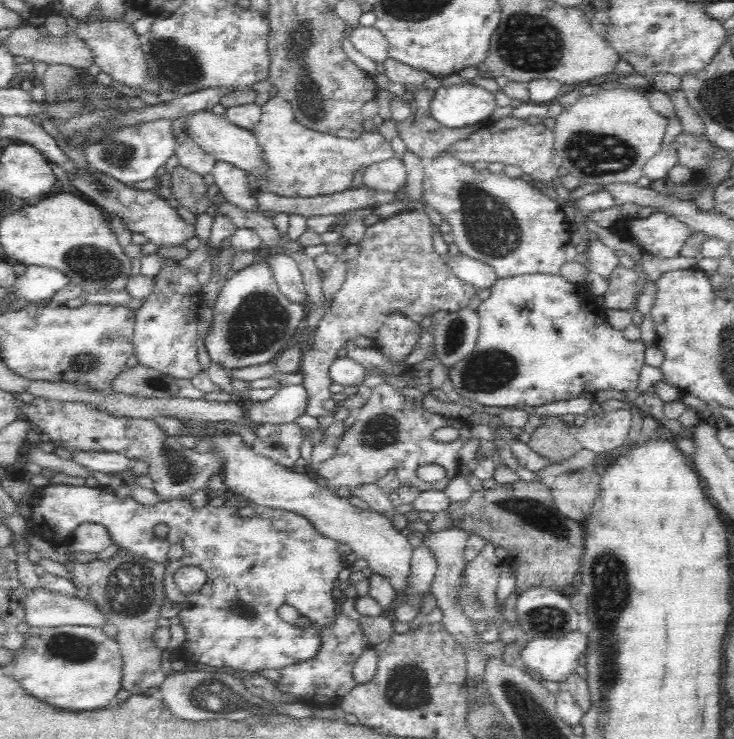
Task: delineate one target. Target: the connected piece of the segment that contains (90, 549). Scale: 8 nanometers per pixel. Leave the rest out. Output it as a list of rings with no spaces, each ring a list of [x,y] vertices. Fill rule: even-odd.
[[[84,523],[72,533],[69,550],[98,554],[113,544],[109,532],[101,524]]]

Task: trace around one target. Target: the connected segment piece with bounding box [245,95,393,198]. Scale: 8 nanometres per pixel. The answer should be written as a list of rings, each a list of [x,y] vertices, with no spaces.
[[[277,95],[270,98],[264,106],[261,107],[261,117],[251,132],[258,141],[258,148],[265,166],[267,166],[267,175],[258,175],[258,173],[246,174],[247,184],[252,192],[271,192],[278,196],[288,197],[314,197],[334,194],[349,189],[352,178],[358,170],[368,168],[372,164],[388,160],[393,157],[391,141],[386,139],[380,132],[367,132],[365,129],[356,138],[347,139],[339,136],[329,135],[323,132],[316,132],[314,129],[306,128],[300,124],[294,116],[291,105],[282,100]]]

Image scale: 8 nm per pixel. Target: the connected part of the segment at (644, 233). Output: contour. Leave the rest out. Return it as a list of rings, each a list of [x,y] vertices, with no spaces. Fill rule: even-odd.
[[[660,211],[630,222],[621,218],[613,229],[612,233],[622,241],[660,258],[678,258],[680,250],[691,234],[688,226],[682,221]]]

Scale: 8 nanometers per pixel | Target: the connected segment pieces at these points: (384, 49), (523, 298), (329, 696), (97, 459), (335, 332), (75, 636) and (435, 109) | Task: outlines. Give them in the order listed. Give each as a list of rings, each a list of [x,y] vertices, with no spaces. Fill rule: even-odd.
[[[361,26],[349,35],[350,41],[356,50],[375,63],[383,63],[390,58],[390,55],[388,55],[388,50],[390,50],[388,40],[375,26]]]
[[[536,273],[522,276],[511,276],[508,278],[497,278],[490,287],[490,296],[483,300],[475,309],[478,313],[479,337],[477,338],[474,350],[464,358],[456,362],[448,372],[448,378],[452,381],[452,386],[456,392],[457,399],[470,400],[478,402],[482,406],[542,406],[551,402],[560,402],[564,400],[572,400],[578,398],[586,392],[598,392],[598,390],[618,390],[618,392],[626,392],[635,390],[638,386],[638,375],[640,369],[644,366],[644,352],[646,352],[646,344],[640,340],[630,342],[626,340],[622,331],[617,331],[607,322],[604,314],[604,307],[595,301],[595,296],[590,293],[586,287],[575,285],[568,282],[567,279],[558,274]]]
[[[346,599],[336,620],[322,628],[322,646],[318,654],[312,660],[304,660],[280,668],[281,677],[275,682],[276,687],[282,693],[294,694],[298,698],[306,698],[316,704],[318,702],[328,706],[338,704],[340,698],[356,686],[352,676],[353,666],[356,659],[366,650],[365,636],[359,623],[360,617],[360,613],[356,611],[356,599]]]
[[[78,452],[72,453],[72,461],[80,464],[88,471],[101,472],[107,475],[131,470],[135,464],[130,458],[120,453]]]
[[[404,210],[401,213],[398,213],[394,216],[390,216],[385,219],[381,219],[376,224],[370,225],[366,227],[366,232],[364,234],[363,240],[358,244],[360,246],[359,255],[355,259],[351,259],[348,262],[348,270],[346,270],[346,278],[341,286],[340,290],[335,294],[334,298],[332,298],[332,304],[330,304],[330,308],[326,311],[326,314],[321,318],[321,321],[318,323],[318,326],[315,330],[314,338],[312,338],[312,345],[309,350],[304,350],[304,354],[302,357],[302,362],[300,364],[299,372],[304,375],[304,382],[302,385],[306,387],[306,393],[308,393],[308,402],[306,402],[306,414],[311,416],[312,418],[319,419],[332,412],[329,412],[324,408],[324,402],[329,398],[335,398],[334,394],[330,392],[330,386],[332,386],[332,379],[330,379],[329,368],[332,366],[332,363],[343,353],[345,348],[345,342],[348,339],[355,339],[357,336],[366,336],[371,338],[373,344],[374,338],[379,331],[379,328],[382,326],[382,323],[387,319],[387,316],[390,313],[402,313],[402,315],[408,317],[410,320],[420,324],[426,316],[432,317],[432,314],[435,312],[442,311],[458,311],[463,307],[466,307],[467,304],[474,298],[475,288],[471,284],[466,284],[462,282],[452,271],[450,271],[450,267],[446,265],[446,257],[444,255],[438,254],[433,249],[433,237],[434,230],[432,228],[433,224],[430,221],[430,217],[423,210]]]
[[[66,625],[59,627],[42,627],[40,631],[29,636],[12,661],[12,676],[28,692],[28,695],[54,708],[66,711],[86,712],[99,710],[115,701],[121,689],[123,660],[116,639],[109,638],[101,626]]]
[[[460,84],[436,90],[429,115],[442,126],[460,128],[483,124],[496,108],[492,92],[474,84]]]

